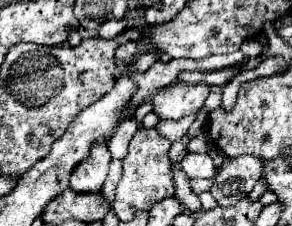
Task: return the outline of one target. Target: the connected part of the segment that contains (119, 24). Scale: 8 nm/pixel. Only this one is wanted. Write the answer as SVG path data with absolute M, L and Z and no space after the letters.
M122 18L122 20L108 20L106 24L102 24L100 26L100 30L98 30L98 34L100 34L100 38L114 38L116 34L120 34L122 30L126 30L128 26L132 26L134 24L134 20L130 20L130 18Z

